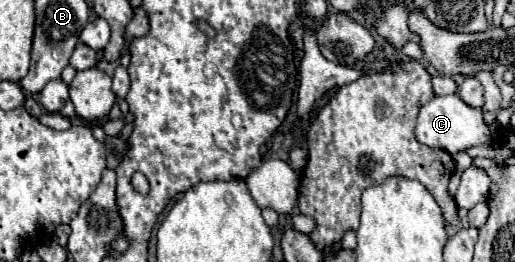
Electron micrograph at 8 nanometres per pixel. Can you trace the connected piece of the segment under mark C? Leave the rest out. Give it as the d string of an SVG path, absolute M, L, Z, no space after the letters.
M457 94L435 96L429 102L421 104L417 126L415 126L415 136L421 144L447 150L451 156L457 152L463 152L465 148L481 146L481 144L487 144L491 140L489 128L483 122L483 110L481 108L469 108Z

